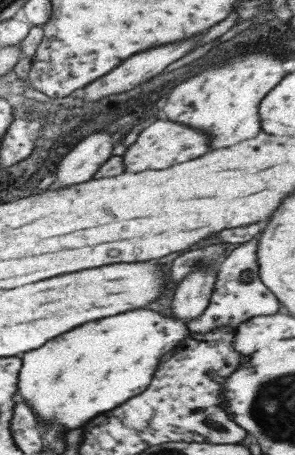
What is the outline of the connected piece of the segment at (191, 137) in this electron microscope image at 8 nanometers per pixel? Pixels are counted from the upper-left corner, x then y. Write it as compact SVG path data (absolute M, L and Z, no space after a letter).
M154 121L124 151L122 165L124 165L126 173L140 173L140 171L146 171L146 169L166 169L166 167L172 167L172 165L182 163L186 159L196 159L202 153L206 153L206 149L208 149L206 147L206 135L202 135L200 131L188 129L184 125L170 123L170 121Z

